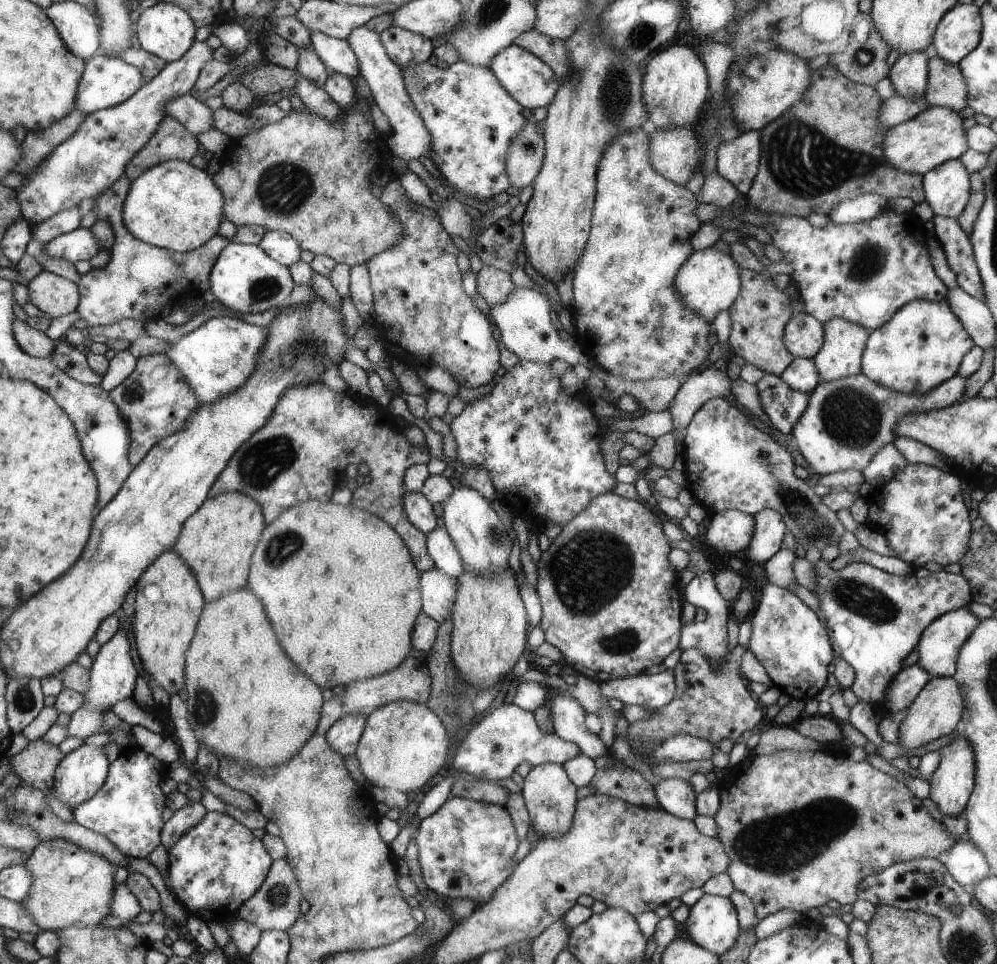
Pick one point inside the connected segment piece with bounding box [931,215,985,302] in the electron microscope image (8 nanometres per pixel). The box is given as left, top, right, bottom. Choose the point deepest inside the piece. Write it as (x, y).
(957, 248)

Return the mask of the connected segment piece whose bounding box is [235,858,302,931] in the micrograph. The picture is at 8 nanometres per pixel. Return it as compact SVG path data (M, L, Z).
M285 858L273 860L269 865L264 882L257 888L255 894L235 912L235 916L254 924L260 931L285 931L299 916L299 902L301 902L302 893L299 892L299 887L288 861Z

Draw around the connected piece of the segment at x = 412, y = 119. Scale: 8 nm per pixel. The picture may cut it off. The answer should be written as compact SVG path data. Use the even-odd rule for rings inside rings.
M359 25L348 32L345 40L357 57L360 75L365 79L373 102L385 114L390 124L390 134L386 138L386 147L389 152L393 157L397 157L405 163L409 159L415 158L430 166L428 158L429 133L425 130L418 110L415 110L405 90L400 68L387 56L379 35L364 25Z

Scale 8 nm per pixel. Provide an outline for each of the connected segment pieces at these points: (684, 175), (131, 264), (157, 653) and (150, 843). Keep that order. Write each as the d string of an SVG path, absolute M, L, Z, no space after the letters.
M648 127L650 160L652 167L665 180L686 186L697 169L699 142L687 128L670 128L664 131Z
M125 177L118 180L93 206L97 218L110 224L114 242L109 249L110 260L107 264L82 275L78 282L78 312L89 322L89 327L109 326L125 318L149 324L150 320L161 320L164 309L180 306L185 296L205 296L205 291L211 287L208 276L213 263L229 244L226 238L217 234L192 251L178 253L139 240L128 231L124 221L124 202L131 183L132 181Z
M173 550L159 555L137 580L132 618L136 652L143 670L169 696L181 690L183 656L192 642L193 630L197 626L203 599L196 577L185 561Z
M132 748L125 752L110 764L107 782L100 791L74 810L75 822L105 835L126 857L145 861L147 854L159 844L159 832L164 826L161 810L165 795L159 787L159 770L163 770L163 763L143 750Z

